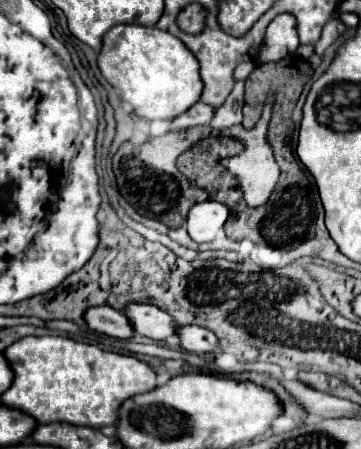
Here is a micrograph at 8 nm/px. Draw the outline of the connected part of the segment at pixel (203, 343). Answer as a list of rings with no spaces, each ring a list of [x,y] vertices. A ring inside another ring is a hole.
[[[178,325],[180,347],[194,353],[208,353],[218,347],[218,339],[212,331],[198,325]]]

